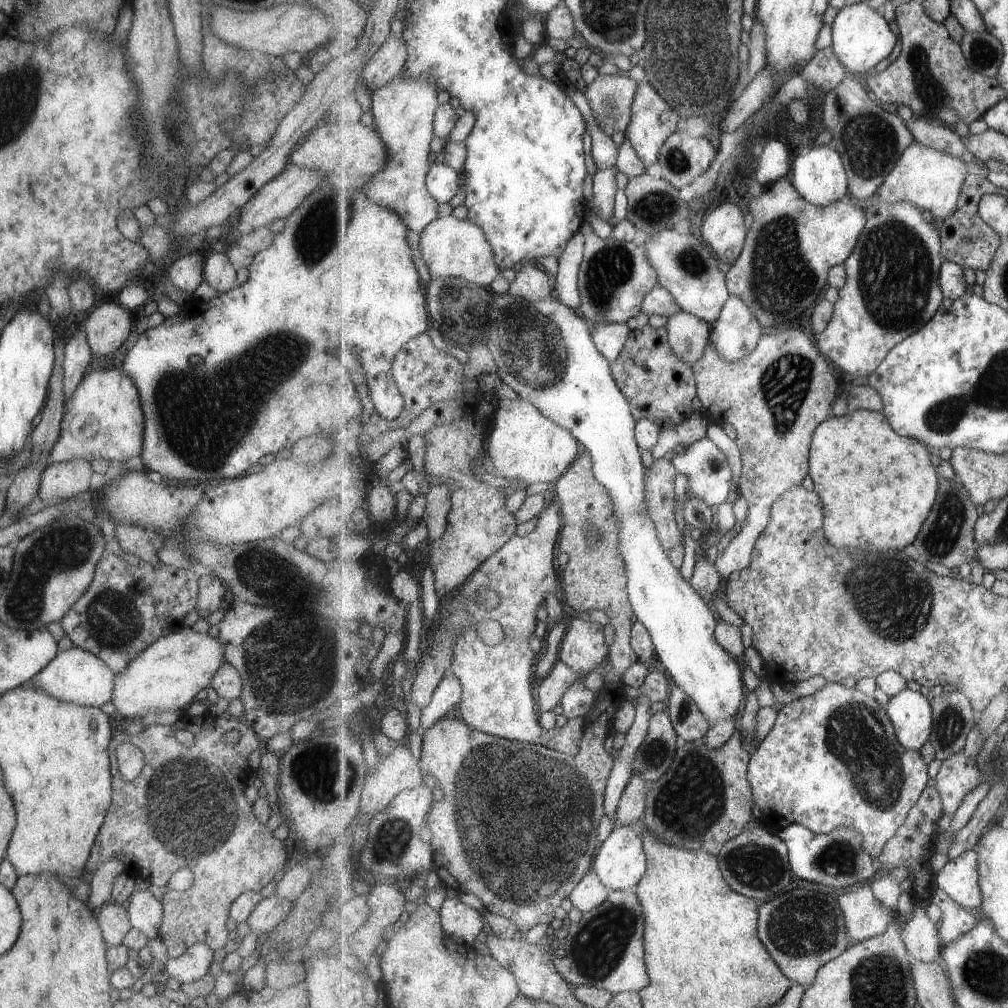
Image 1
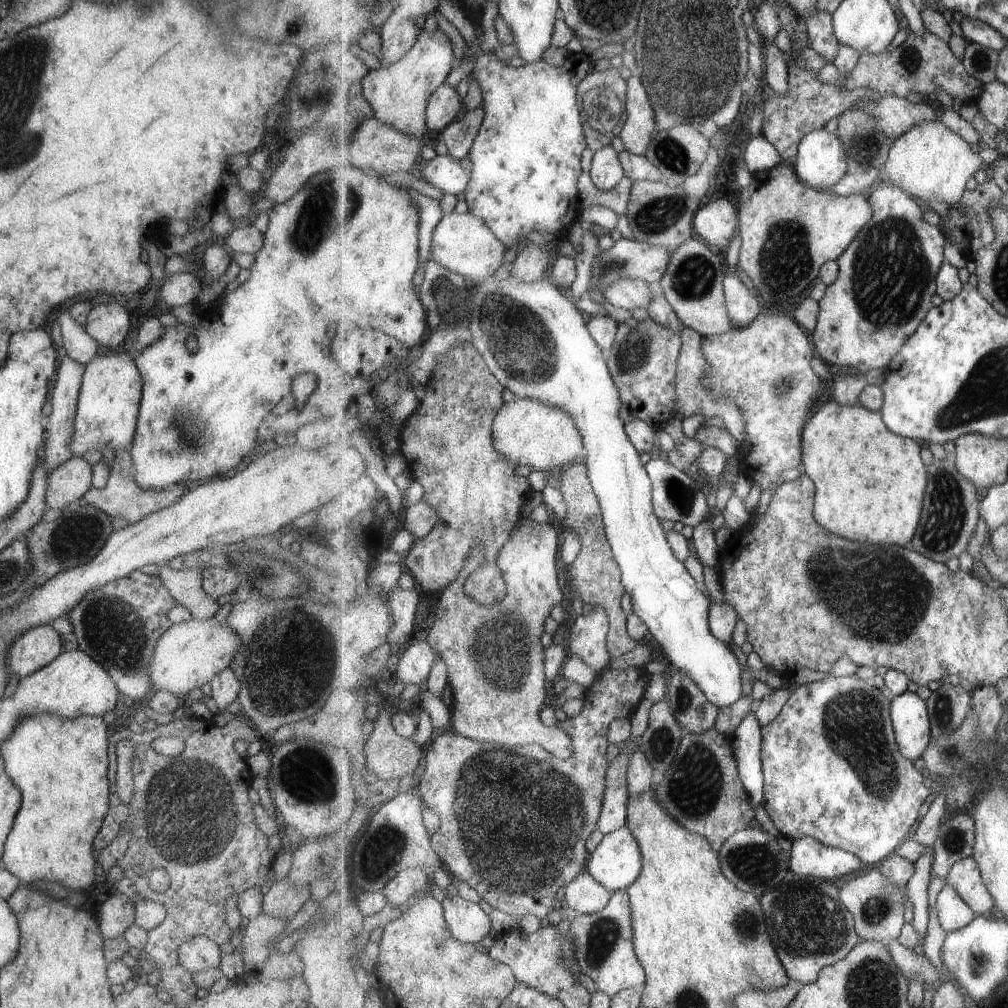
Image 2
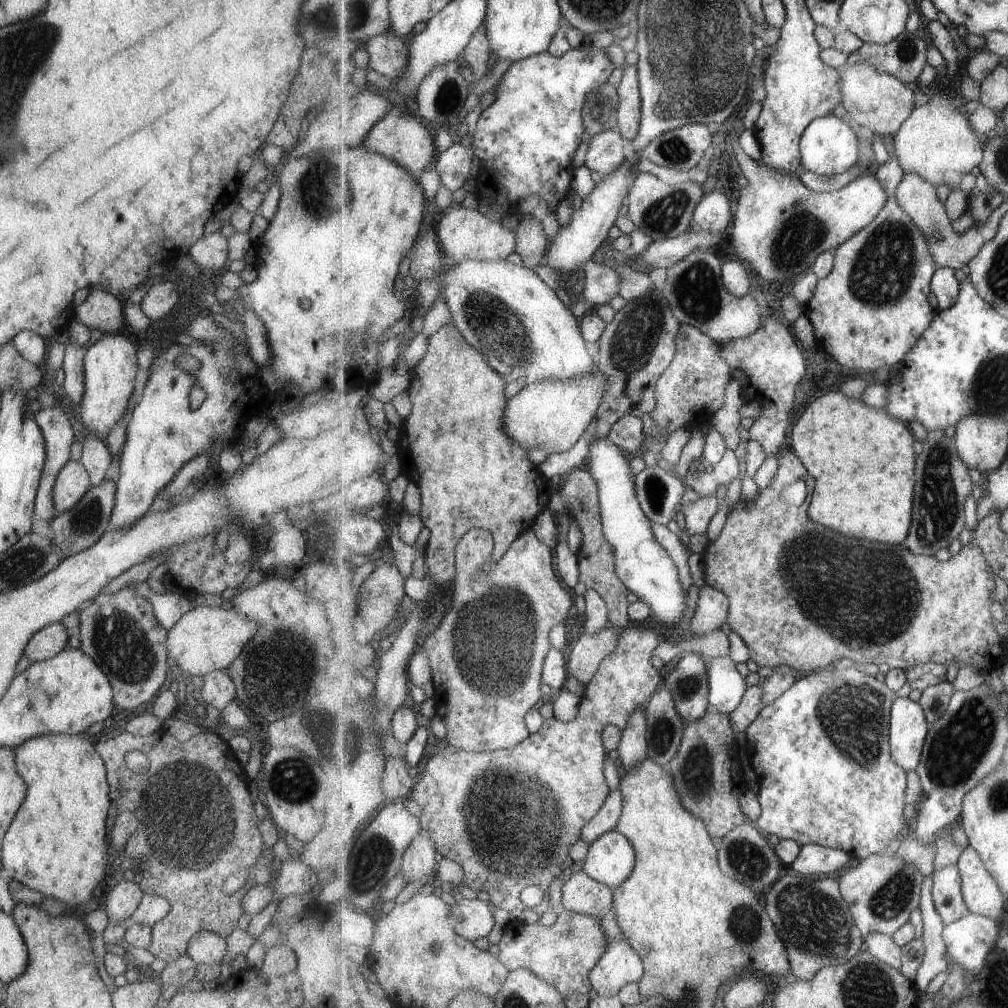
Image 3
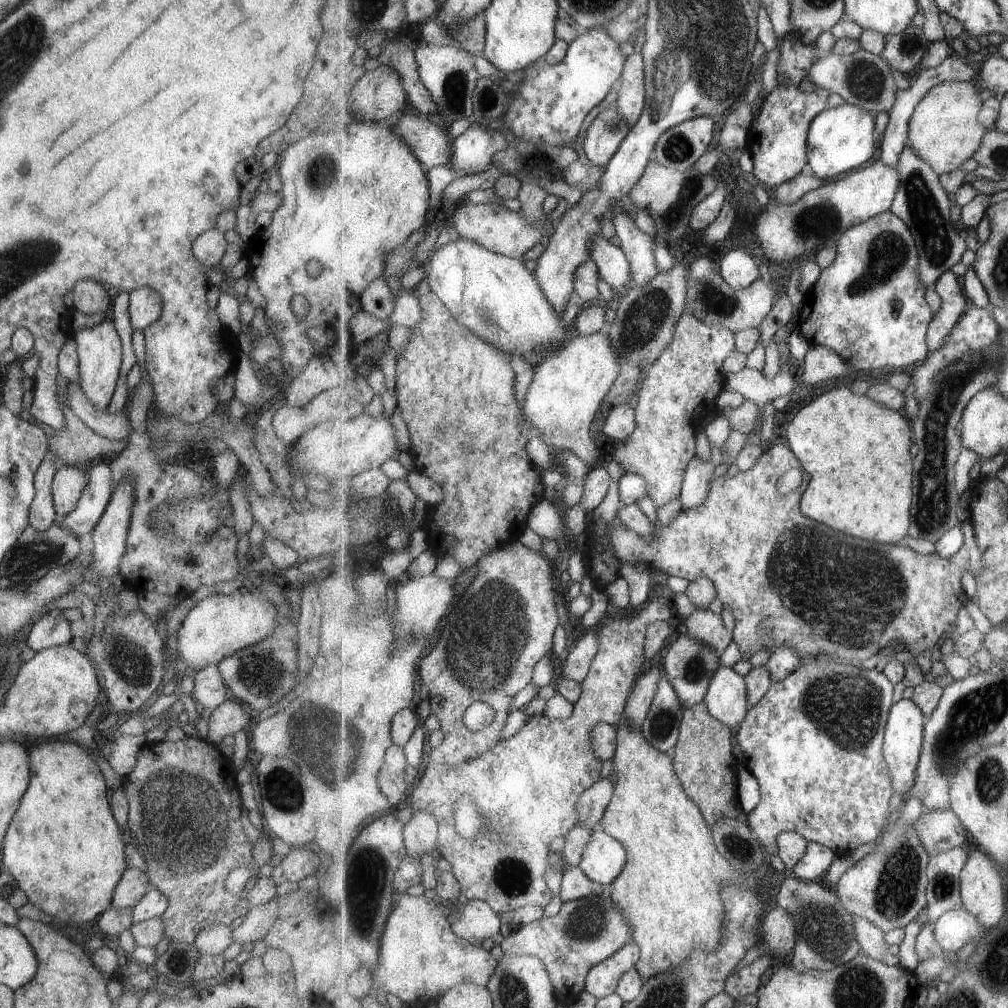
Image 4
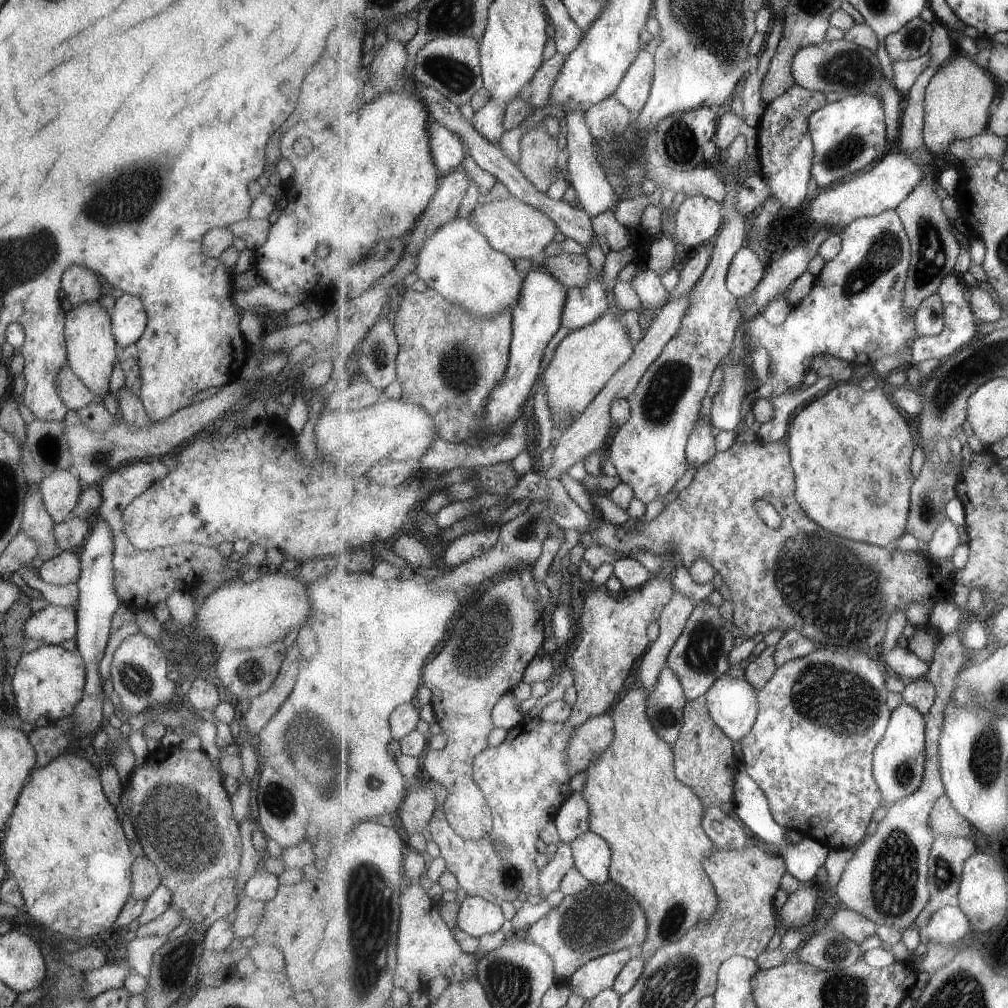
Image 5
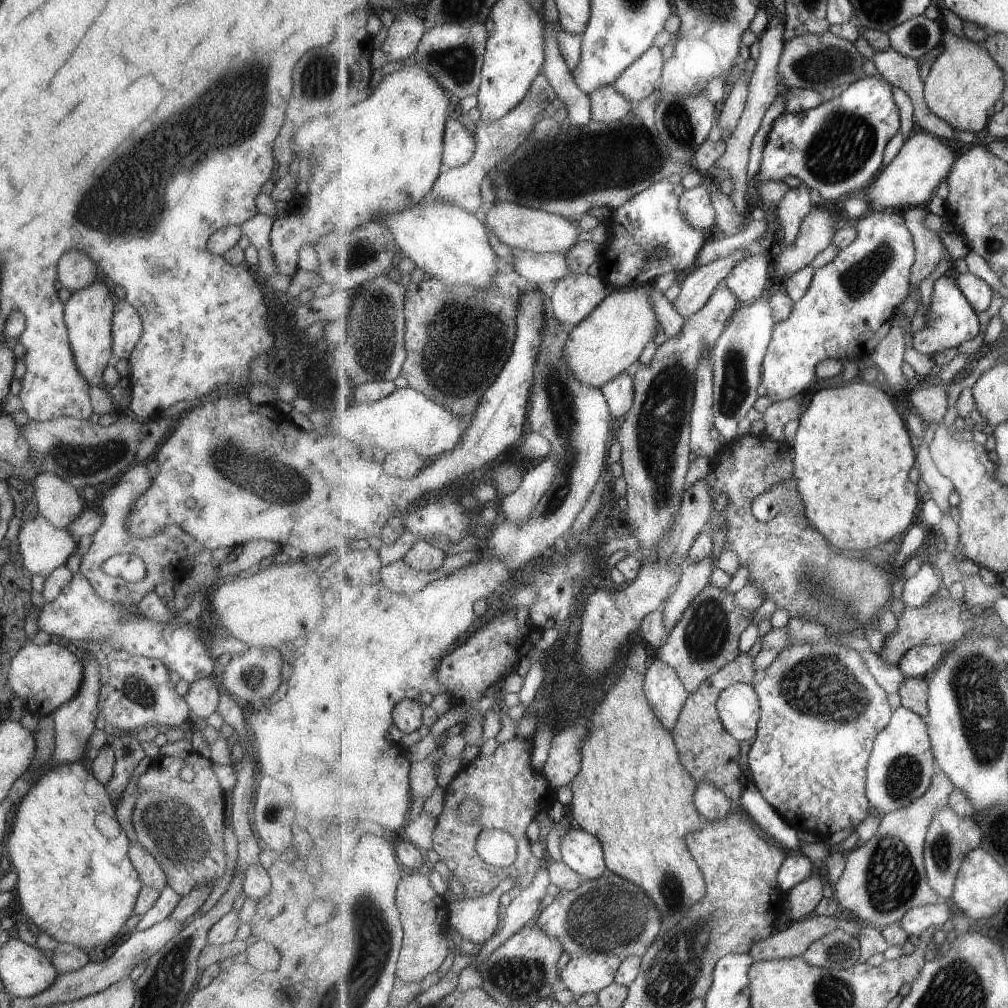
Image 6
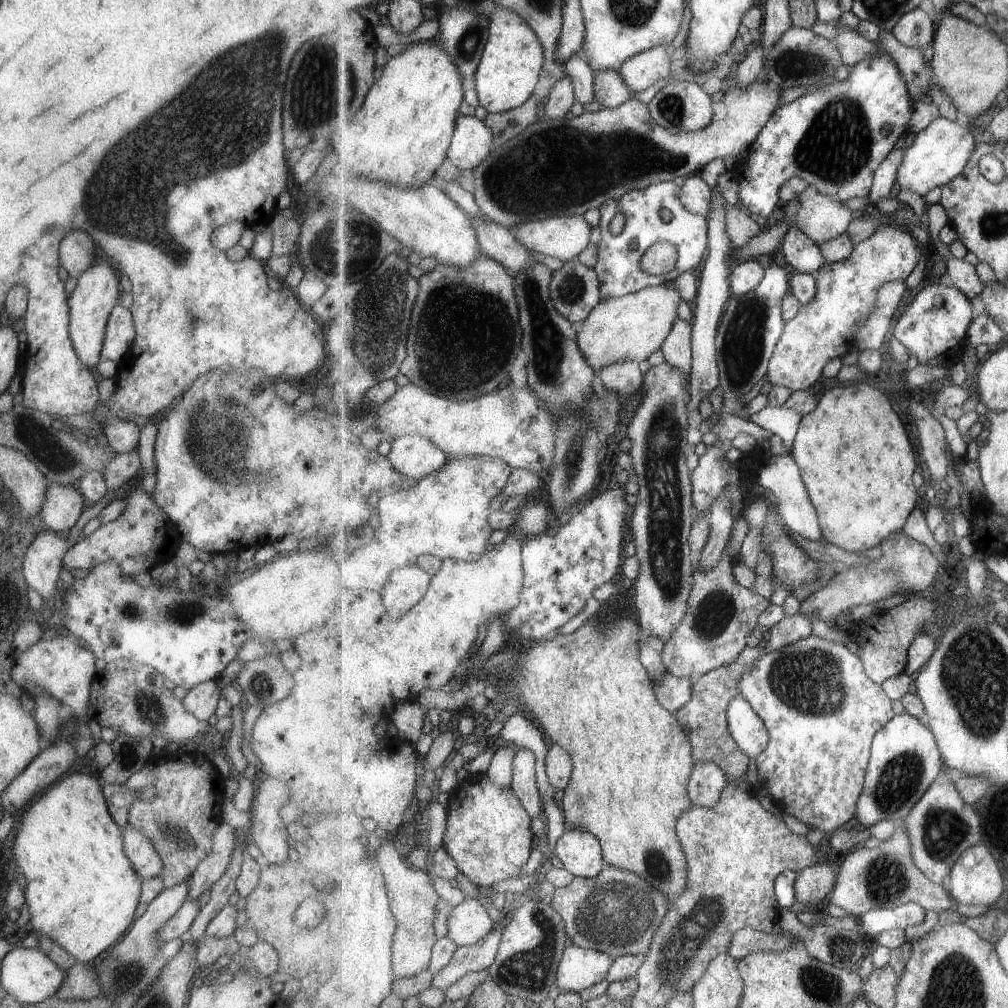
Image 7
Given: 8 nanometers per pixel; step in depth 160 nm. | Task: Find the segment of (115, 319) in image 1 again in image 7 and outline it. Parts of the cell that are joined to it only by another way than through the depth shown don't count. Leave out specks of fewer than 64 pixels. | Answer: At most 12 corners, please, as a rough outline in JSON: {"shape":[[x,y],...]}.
{"shape":[[83,231],[66,233],[58,261],[73,278],[98,256]]}

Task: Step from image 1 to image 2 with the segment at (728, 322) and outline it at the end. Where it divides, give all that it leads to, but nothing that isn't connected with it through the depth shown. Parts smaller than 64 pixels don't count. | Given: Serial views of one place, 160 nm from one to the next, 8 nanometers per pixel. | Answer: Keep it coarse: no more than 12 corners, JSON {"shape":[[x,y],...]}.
{"shape":[[727,270],[727,310],[736,330],[751,326],[761,313],[740,271]]}

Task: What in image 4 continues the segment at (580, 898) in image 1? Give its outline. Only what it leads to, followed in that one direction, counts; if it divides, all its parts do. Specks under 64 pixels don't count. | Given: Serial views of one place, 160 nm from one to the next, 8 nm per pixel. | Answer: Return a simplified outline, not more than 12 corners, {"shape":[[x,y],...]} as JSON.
{"shape":[[580,866],[564,869],[559,897],[567,901],[600,895],[605,887]]}

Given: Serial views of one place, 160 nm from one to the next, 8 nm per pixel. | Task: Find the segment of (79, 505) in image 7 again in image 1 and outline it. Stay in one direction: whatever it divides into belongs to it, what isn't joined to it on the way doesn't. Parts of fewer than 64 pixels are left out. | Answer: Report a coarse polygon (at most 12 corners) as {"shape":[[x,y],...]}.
{"shape":[[90,463],[45,466],[38,497],[45,505],[89,492]]}

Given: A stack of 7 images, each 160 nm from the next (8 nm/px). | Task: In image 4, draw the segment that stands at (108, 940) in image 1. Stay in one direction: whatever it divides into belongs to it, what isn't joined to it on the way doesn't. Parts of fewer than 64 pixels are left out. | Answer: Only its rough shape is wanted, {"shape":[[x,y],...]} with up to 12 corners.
{"shape":[[144,871],[122,872],[110,900],[131,909],[146,893]]}

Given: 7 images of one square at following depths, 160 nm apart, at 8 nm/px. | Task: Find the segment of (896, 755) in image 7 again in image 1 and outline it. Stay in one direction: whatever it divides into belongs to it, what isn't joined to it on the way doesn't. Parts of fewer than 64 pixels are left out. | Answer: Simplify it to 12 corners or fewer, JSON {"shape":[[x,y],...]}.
{"shape":[[906,689],[886,708],[901,745],[920,751],[934,716],[928,697]]}

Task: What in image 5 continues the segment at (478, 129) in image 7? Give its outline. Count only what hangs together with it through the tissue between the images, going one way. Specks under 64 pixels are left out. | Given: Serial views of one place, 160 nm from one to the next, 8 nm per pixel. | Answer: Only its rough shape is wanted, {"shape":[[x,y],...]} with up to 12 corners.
{"shape":[[428,122],[433,158],[441,176],[459,169],[468,154],[462,138]]}

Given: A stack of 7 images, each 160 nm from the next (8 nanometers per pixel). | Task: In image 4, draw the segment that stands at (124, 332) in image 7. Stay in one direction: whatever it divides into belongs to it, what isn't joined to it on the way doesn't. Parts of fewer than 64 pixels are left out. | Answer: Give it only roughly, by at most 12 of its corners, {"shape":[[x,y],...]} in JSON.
{"shape":[[128,291],[130,325],[143,330],[162,313],[160,294]]}

